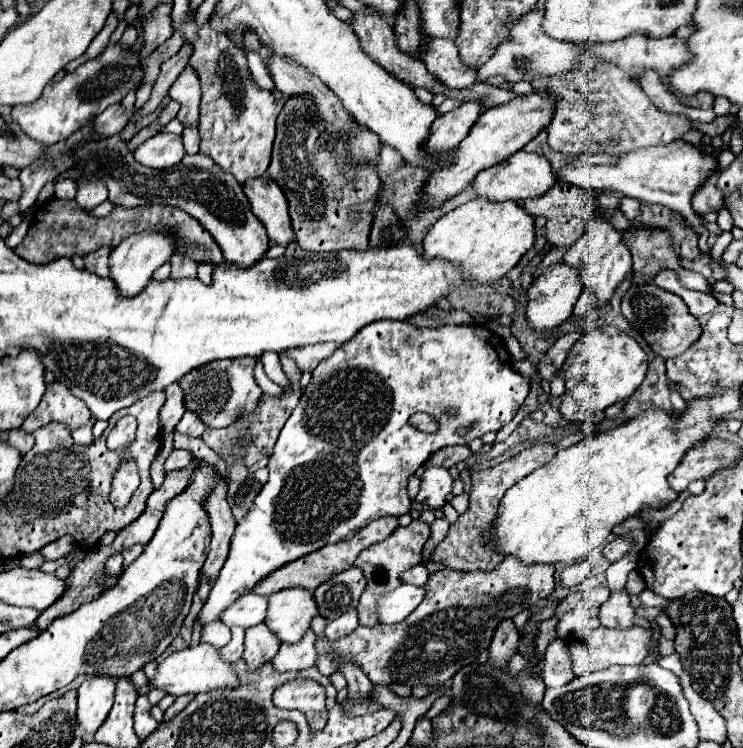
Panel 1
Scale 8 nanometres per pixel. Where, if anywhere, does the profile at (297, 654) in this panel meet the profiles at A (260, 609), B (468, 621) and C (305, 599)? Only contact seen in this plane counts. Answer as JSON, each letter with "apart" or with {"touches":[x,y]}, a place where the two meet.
{"A":"apart","B":{"touches":[317,651]},"C":{"touches":[299,640]}}

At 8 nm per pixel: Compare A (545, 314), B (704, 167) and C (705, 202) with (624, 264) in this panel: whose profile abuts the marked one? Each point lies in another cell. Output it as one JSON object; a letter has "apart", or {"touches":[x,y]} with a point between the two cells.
{"A":{"touches":[577,271]},"B":{"touches":[610,191]},"C":"apart"}

